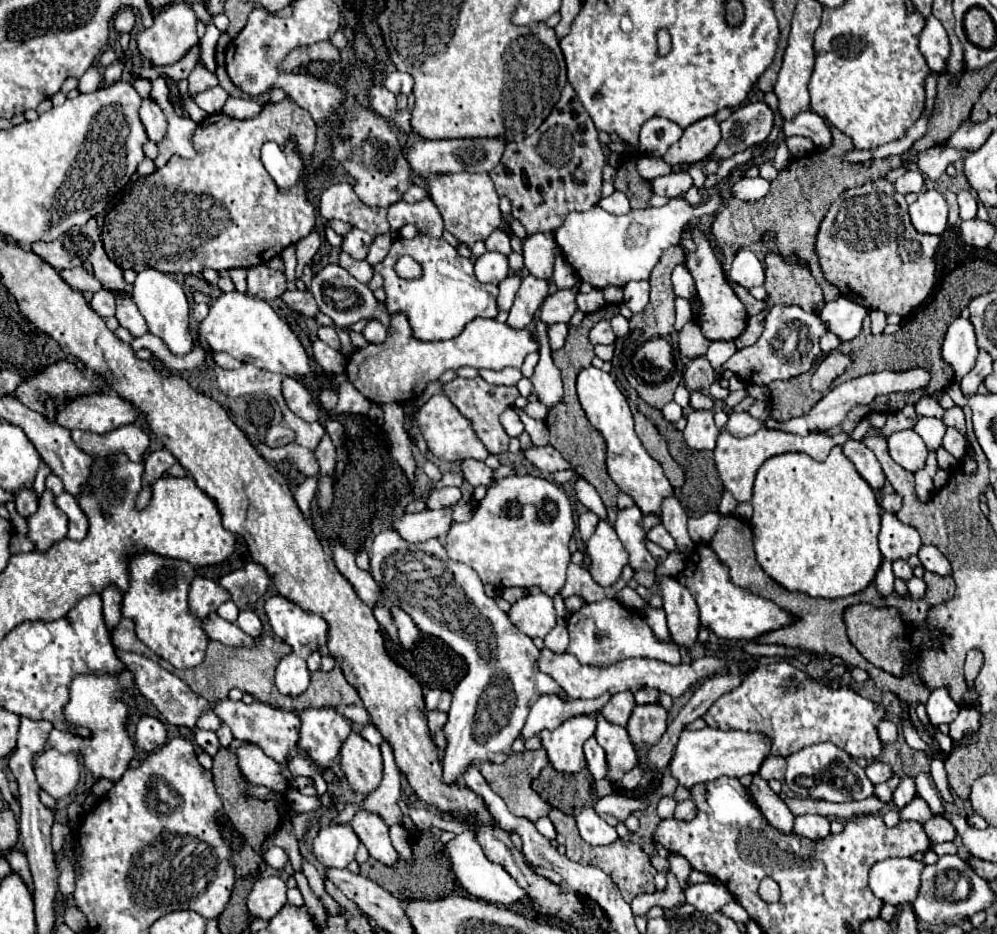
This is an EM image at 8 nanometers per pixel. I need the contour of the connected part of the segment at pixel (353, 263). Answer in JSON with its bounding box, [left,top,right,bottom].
[340,253,374,283]

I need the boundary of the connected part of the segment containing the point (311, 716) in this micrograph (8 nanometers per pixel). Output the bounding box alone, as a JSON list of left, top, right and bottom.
[298,707,350,767]

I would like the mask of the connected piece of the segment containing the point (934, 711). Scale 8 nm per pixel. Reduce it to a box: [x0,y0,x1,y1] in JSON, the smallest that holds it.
[926,687,960,725]

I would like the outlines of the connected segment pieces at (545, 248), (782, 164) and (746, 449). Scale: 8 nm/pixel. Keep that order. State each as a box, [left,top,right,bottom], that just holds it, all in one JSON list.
[[522,233,558,279],[773,140,792,172],[714,429,850,503]]

